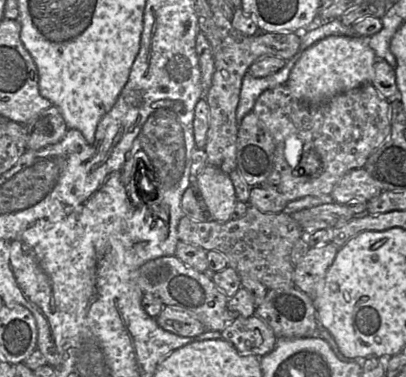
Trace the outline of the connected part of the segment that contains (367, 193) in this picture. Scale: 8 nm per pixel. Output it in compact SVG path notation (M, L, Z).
M362 167L347 172L330 194L334 202L346 204L352 199L371 200L382 191L380 182Z

